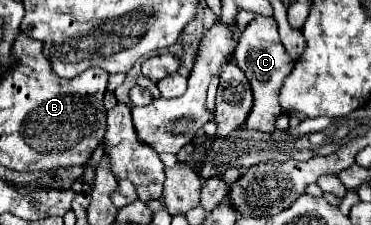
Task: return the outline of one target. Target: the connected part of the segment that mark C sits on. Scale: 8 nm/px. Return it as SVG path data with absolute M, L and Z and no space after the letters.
M255 16L243 30L233 58L235 58L237 66L247 74L251 88L253 88L253 110L245 124L249 128L271 132L275 128L275 118L281 114L279 90L281 90L285 78L291 74L293 64L295 64L295 60L285 52L281 40L279 40L279 28L277 28L275 18Z

